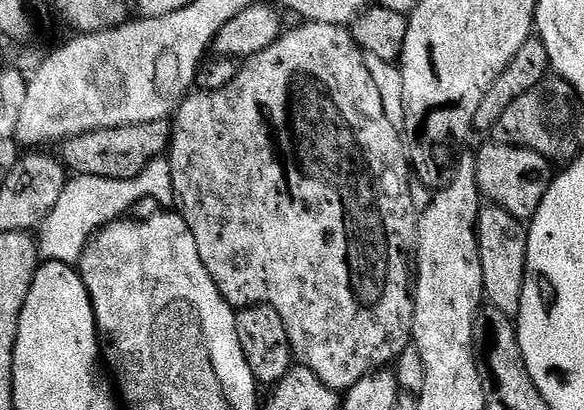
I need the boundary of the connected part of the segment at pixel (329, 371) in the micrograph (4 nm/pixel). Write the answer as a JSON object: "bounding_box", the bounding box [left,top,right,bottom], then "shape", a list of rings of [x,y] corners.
{"bounding_box":[169,22,417,392],"shape":[[[303,22],[295,24],[277,39],[272,46],[265,48],[265,52],[257,52],[257,56],[246,59],[240,65],[237,76],[225,84],[225,88],[217,88],[217,92],[205,92],[196,89],[188,93],[187,97],[179,103],[179,109],[173,115],[171,122],[171,148],[169,159],[172,166],[173,192],[175,193],[174,209],[189,224],[193,232],[193,240],[197,240],[197,252],[201,252],[201,264],[209,272],[209,276],[221,287],[223,298],[232,304],[263,304],[277,308],[277,316],[285,320],[285,332],[289,332],[289,344],[294,361],[300,366],[309,368],[324,382],[330,390],[346,392],[357,384],[365,375],[374,370],[384,369],[388,364],[394,363],[400,352],[412,345],[411,329],[415,319],[415,300],[413,297],[413,270],[407,267],[407,253],[412,253],[417,242],[417,206],[415,210],[415,198],[411,195],[411,182],[413,183],[413,167],[407,156],[404,135],[400,127],[389,124],[389,116],[385,116],[385,107],[381,104],[381,95],[377,92],[377,84],[373,84],[373,76],[369,76],[369,68],[365,68],[364,53],[353,40],[350,29],[346,26],[334,26],[333,24],[317,24],[316,22]]]}

